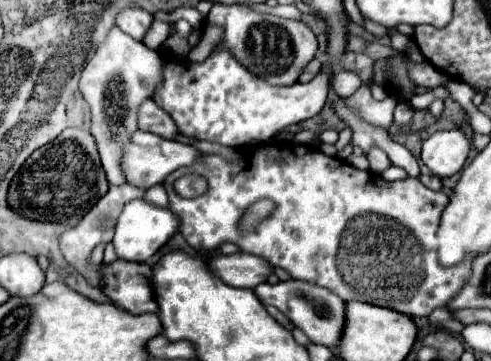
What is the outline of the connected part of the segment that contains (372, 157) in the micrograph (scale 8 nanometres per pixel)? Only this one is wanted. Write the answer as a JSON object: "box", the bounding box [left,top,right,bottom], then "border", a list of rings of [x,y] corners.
{"box":[368,148,390,174],"border":[[[372,148],[372,152],[368,152],[368,162],[370,162],[370,172],[376,172],[376,174],[382,174],[386,168],[390,168],[390,160],[384,152],[380,152],[378,148]]]}

